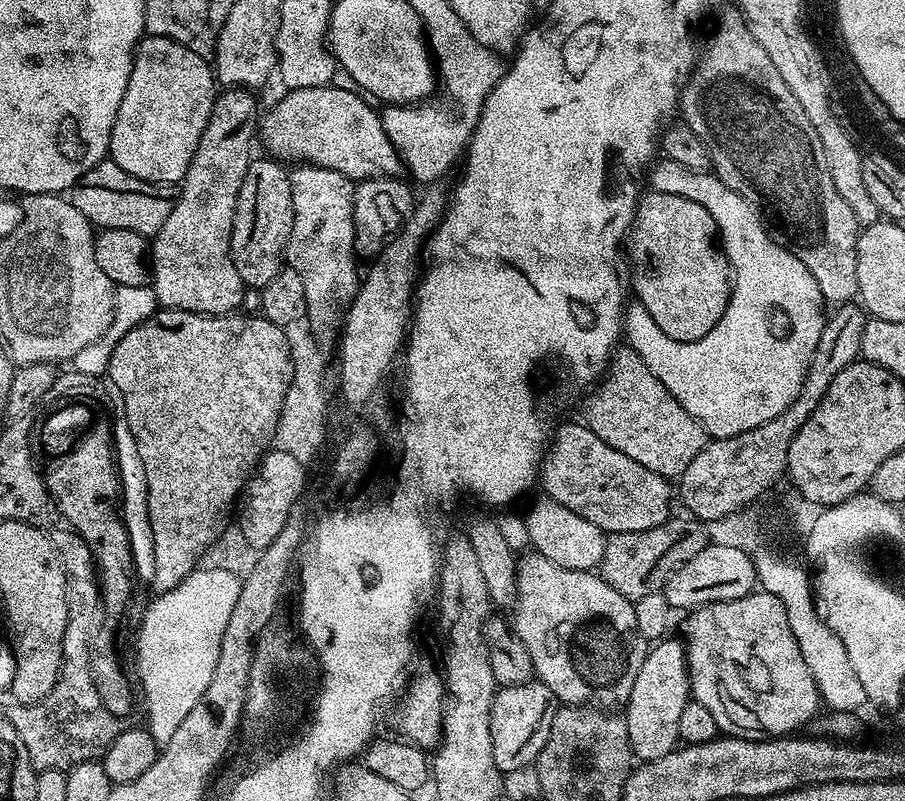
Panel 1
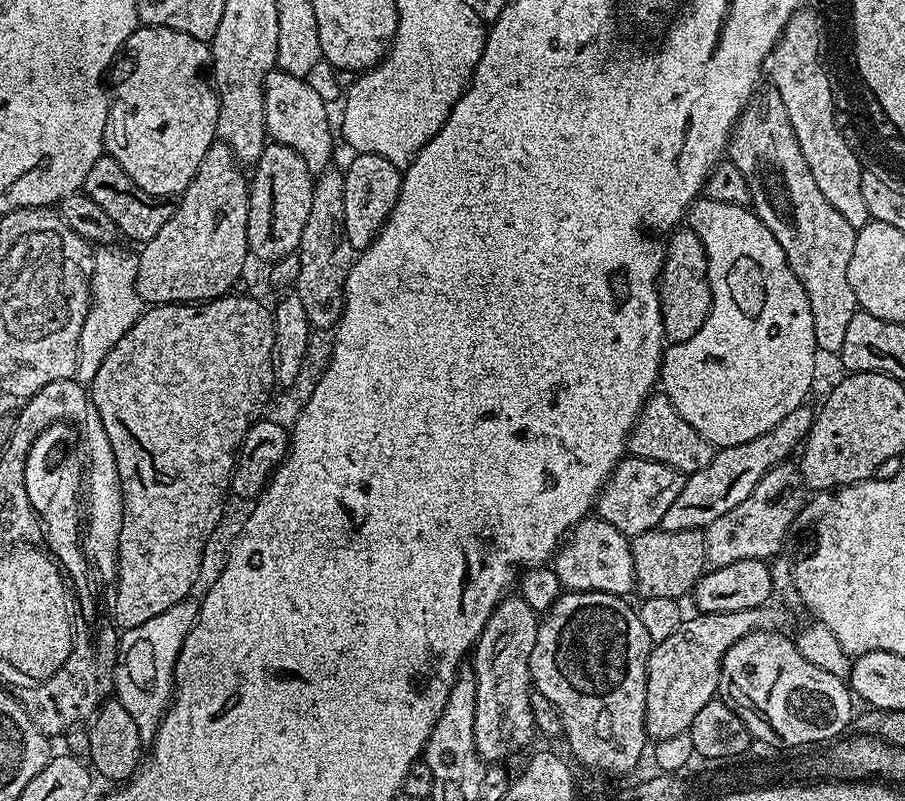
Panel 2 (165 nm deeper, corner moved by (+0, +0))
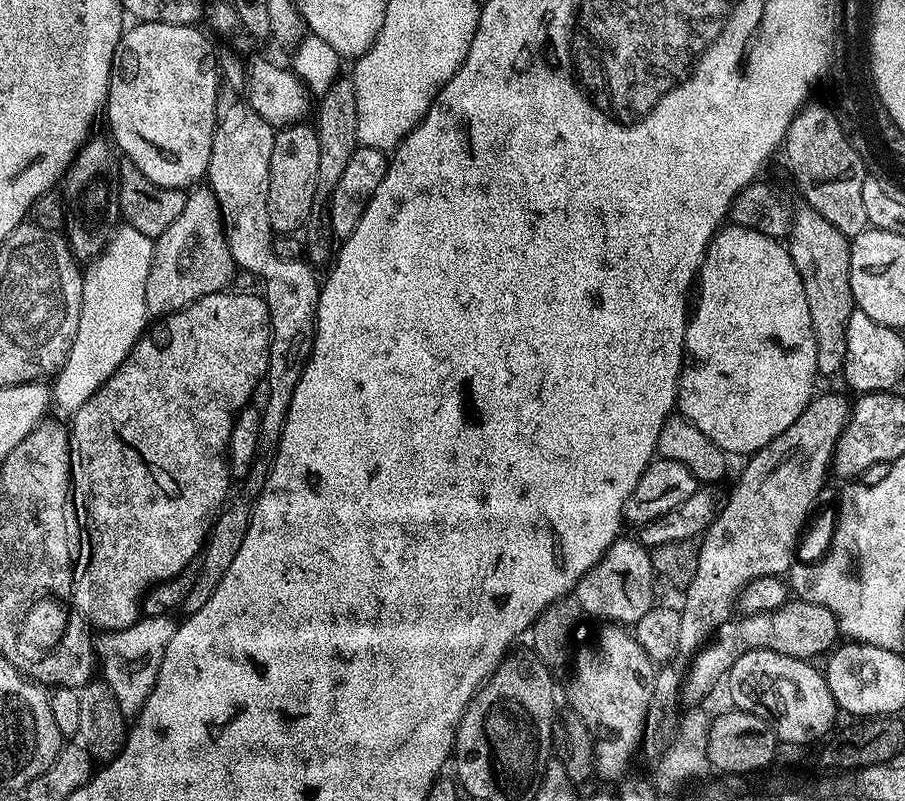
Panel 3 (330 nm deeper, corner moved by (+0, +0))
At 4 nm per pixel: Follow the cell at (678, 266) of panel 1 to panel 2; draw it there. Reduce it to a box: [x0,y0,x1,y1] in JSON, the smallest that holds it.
[658,228,712,343]

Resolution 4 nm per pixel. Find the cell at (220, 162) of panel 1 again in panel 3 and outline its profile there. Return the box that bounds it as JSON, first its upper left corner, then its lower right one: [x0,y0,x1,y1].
[146,186,236,318]

